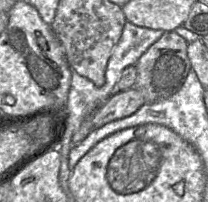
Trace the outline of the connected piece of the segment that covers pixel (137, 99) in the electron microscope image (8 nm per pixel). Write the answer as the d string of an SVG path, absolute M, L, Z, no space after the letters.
M135 88L114 92L92 114L93 129L118 119L128 117L145 104L142 94Z

